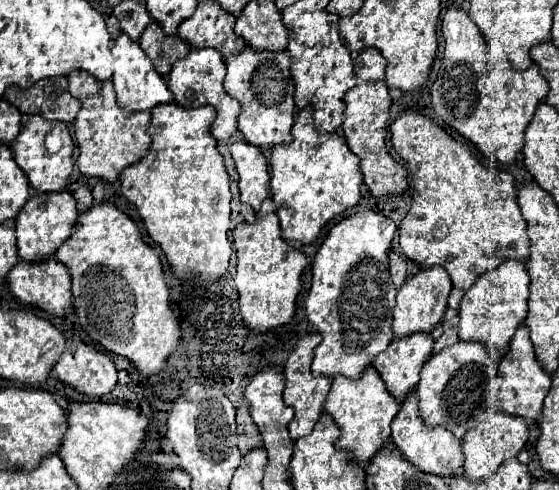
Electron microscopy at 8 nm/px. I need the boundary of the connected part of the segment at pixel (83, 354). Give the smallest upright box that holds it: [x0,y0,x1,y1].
[54,338,116,398]

